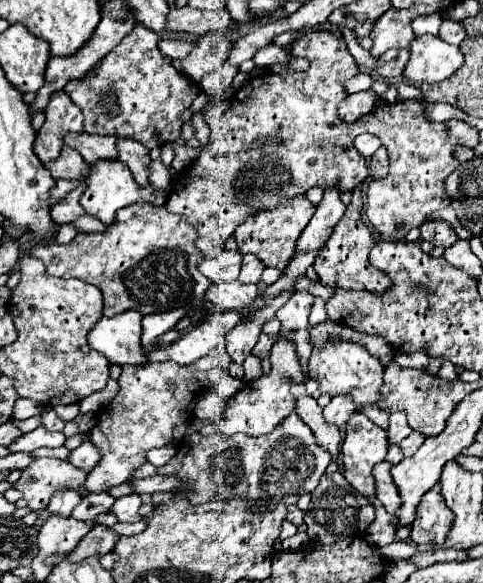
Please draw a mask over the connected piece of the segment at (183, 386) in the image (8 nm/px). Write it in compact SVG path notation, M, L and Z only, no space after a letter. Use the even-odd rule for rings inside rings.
M226 348L214 350L210 356L180 366L176 362L146 362L140 366L124 366L118 378L118 394L98 412L98 424L90 432L90 442L102 452L100 462L88 472L84 488L88 492L106 492L112 486L128 482L132 472L146 462L146 452L172 442L172 428L194 416L198 398L208 392L208 370L214 362L230 364Z

